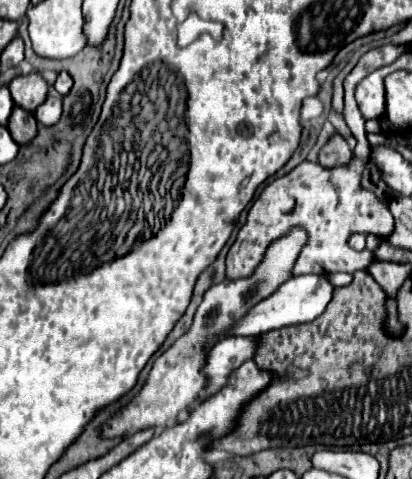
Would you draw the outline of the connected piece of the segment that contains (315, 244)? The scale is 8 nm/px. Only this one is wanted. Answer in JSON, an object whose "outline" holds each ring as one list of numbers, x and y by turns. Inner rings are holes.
{"outline":[[364,120,364,126,362,126,364,132,354,132,350,128,352,134,356,135,356,139,358,139,350,166,326,170,316,162,304,160,290,174,276,178,272,184,268,184,262,190,262,194,252,204,252,208,248,212,248,220,240,228,236,242,228,250,226,278,238,280,238,278,252,276,252,272,264,260,268,244,272,244,280,236,286,236,288,230,292,230,294,226,300,226,300,224,308,232,308,244,304,244,304,248,300,250,300,256,292,268,292,272,296,272,296,274,292,274,292,276,366,270,366,266,370,262,370,254,356,252,356,250,366,248,366,238,364,236,350,238,350,246,354,248,352,250,348,246,348,236,352,236,360,230,360,234,374,234,374,236,386,238,388,232,392,232,394,220,388,210,388,203,381,201,370,190,364,190,360,186,362,166,368,162,368,154,370,154,365,122]]}

